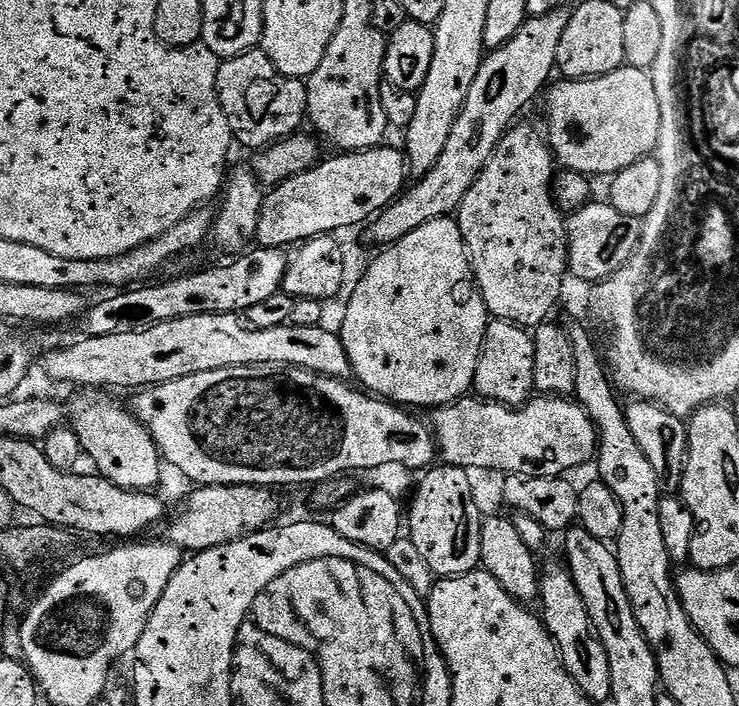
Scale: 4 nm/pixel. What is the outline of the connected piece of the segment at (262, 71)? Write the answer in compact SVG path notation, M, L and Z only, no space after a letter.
M262 50L227 57L218 70L216 93L233 137L239 143L241 140L246 147L252 148L251 150L263 149L265 146L275 144L277 140L283 140L285 136L299 133L301 131L300 123L303 125L308 115L307 83L294 76L283 76L274 66L274 62L270 62L270 58Z

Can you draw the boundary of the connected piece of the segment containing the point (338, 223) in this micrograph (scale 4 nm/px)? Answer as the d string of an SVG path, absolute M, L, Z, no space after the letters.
M381 146L379 148L367 148L364 152L345 152L343 154L332 154L332 156L327 160L327 158L321 159L316 165L310 170L306 170L302 174L298 174L294 178L282 181L281 184L275 185L265 195L264 205L262 206L262 214L258 218L258 230L256 231L255 243L261 248L282 248L287 249L288 244L291 246L299 245L301 242L306 240L312 240L315 236L327 236L329 234L339 233L339 228L356 228L361 224L361 226L367 225L369 221L373 219L377 214L384 211L401 192L405 191L406 183L404 184L404 178L409 177L408 162L405 153L401 151L399 147L388 148L389 146Z

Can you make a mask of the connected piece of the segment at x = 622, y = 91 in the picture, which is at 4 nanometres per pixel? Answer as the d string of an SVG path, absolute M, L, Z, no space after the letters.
M625 66L610 74L592 76L589 80L561 79L559 83L553 83L547 89L543 100L544 116L548 119L546 139L555 163L561 169L580 172L589 178L596 175L615 176L626 166L634 166L634 162L655 153L660 125L658 94L654 94L654 82L645 69Z

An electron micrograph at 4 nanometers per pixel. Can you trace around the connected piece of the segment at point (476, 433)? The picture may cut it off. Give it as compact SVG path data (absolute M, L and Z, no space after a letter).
M540 394L528 401L527 404L519 408L509 408L506 404L496 404L492 400L483 398L465 398L457 400L454 404L446 404L442 408L437 408L431 413L430 427L434 433L434 439L439 455L444 464L453 464L456 468L485 468L488 472L500 472L499 474L519 474L521 476L558 476L563 477L568 474L571 468L580 468L584 463L591 461L598 452L598 437L596 428L592 425L592 419L588 417L588 411L581 404L576 403L575 399L565 398L560 394Z

